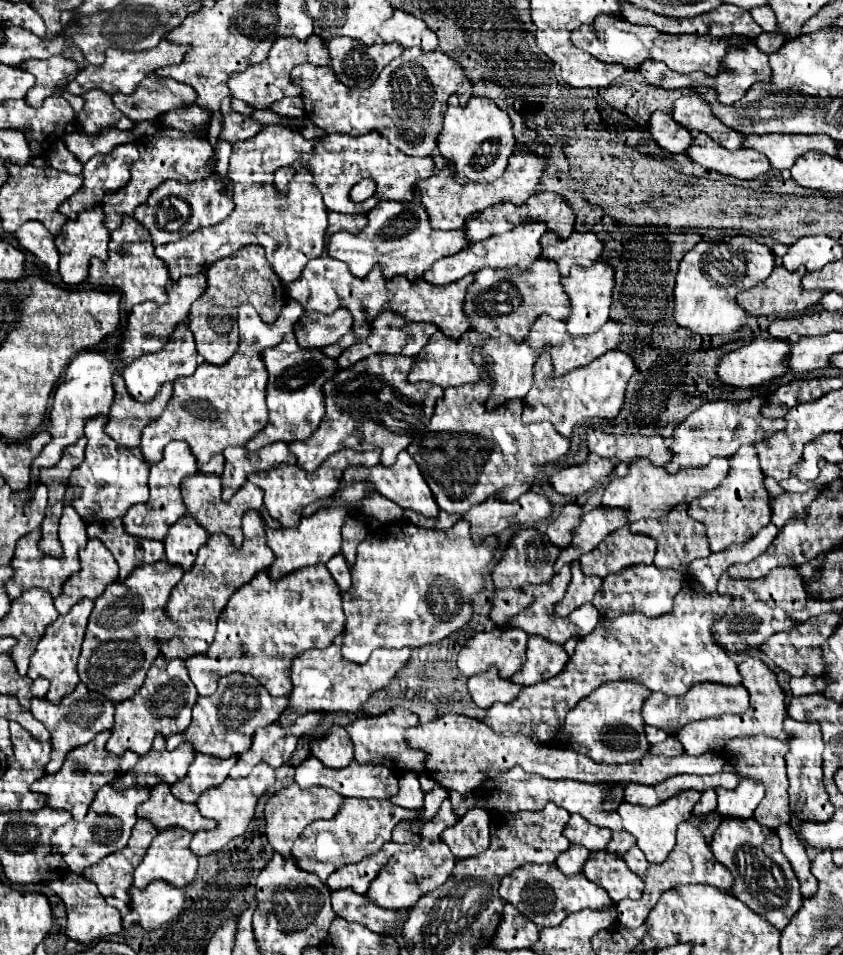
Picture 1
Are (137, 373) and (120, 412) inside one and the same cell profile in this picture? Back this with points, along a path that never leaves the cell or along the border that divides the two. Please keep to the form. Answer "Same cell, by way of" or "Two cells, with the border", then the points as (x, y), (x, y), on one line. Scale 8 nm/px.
Two cells, with the border (121, 373), (130, 396), (141, 403), (151, 402), (156, 397), (156, 394), (161, 392), (164, 384), (172, 383)

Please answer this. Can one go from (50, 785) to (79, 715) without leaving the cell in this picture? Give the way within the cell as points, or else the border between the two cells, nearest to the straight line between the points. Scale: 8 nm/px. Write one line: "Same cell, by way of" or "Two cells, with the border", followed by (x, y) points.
Two cells, with the border (45, 775), (57, 774), (66, 756), (74, 748), (89, 744), (103, 731), (110, 732)

